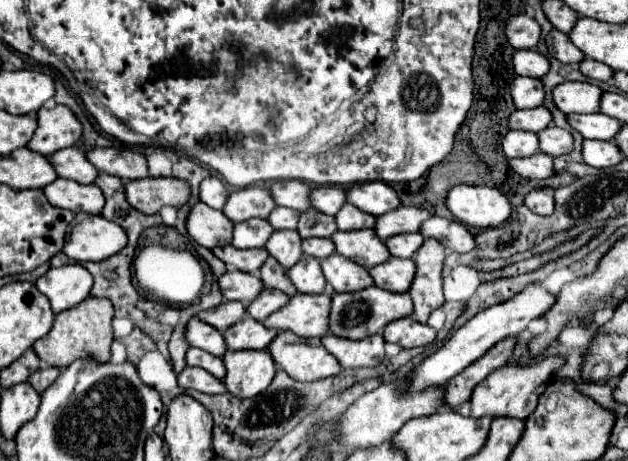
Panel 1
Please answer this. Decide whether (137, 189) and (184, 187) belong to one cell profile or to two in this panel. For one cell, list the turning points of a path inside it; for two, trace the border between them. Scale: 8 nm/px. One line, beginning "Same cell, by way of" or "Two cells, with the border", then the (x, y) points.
Same cell, by way of (161, 185)

